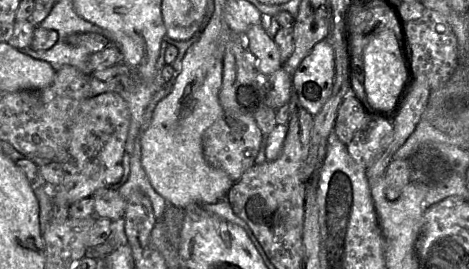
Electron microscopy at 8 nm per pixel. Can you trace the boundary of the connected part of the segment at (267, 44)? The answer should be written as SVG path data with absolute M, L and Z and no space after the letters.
M253 25L243 36L248 50L256 59L256 69L268 77L283 66L280 50L262 25Z

